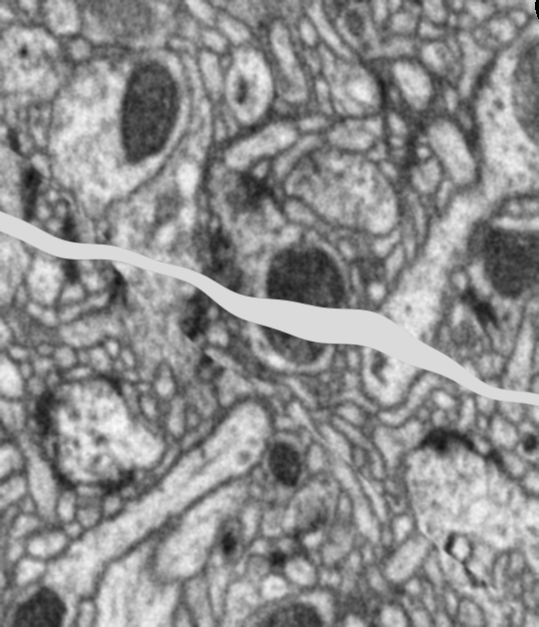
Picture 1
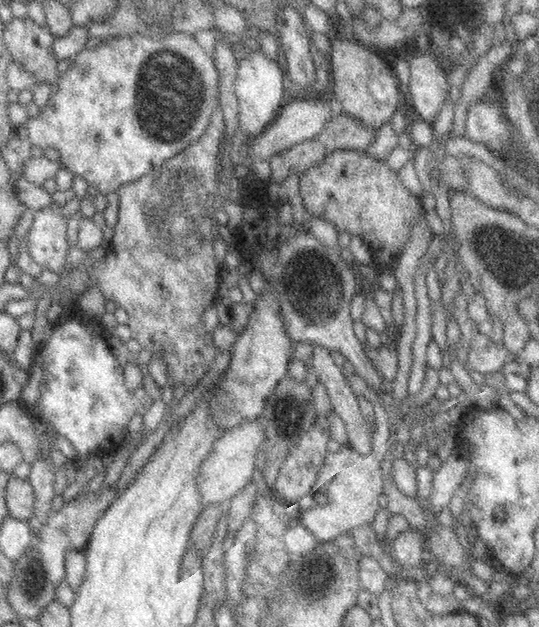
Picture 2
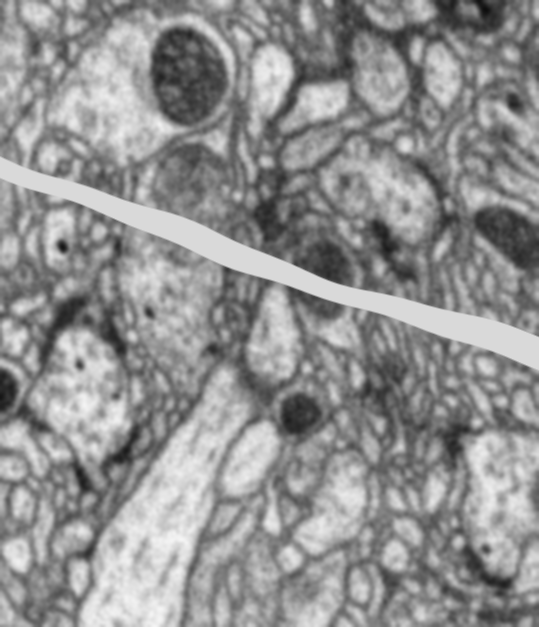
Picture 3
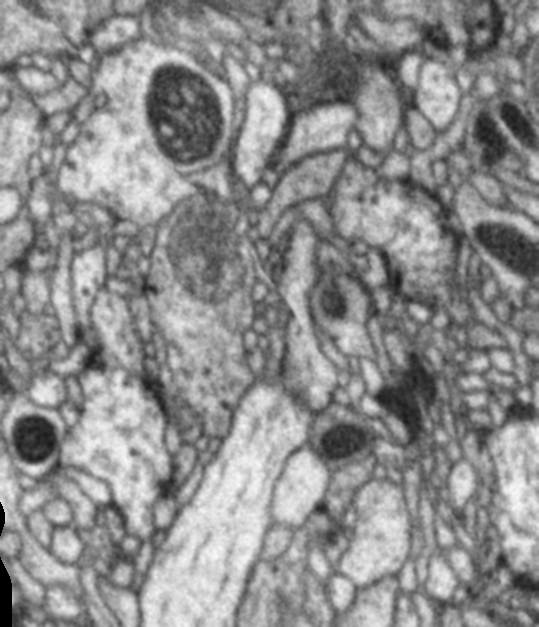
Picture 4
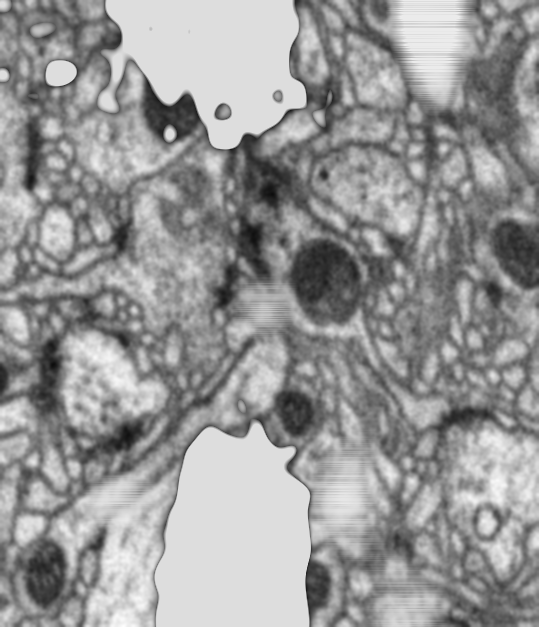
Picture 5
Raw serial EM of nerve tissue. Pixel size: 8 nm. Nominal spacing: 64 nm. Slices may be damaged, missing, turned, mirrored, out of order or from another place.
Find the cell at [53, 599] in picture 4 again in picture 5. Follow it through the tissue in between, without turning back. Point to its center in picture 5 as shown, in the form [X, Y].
[27, 527]

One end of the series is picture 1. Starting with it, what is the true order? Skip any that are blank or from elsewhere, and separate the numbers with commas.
1, 5, 2, 3, 4

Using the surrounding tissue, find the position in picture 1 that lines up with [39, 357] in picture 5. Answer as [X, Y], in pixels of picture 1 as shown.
[31, 406]

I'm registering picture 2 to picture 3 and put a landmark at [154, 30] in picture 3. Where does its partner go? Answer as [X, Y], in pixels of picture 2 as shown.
[138, 49]

